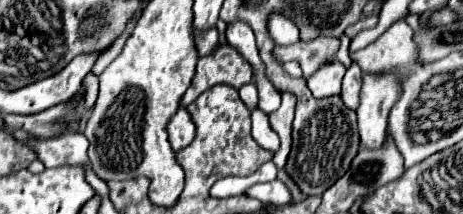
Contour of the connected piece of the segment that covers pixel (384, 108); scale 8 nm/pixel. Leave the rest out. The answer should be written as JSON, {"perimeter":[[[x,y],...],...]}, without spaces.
{"perimeter":[[[364,73],[362,105],[358,109],[360,149],[378,149],[386,137],[390,107],[400,97],[400,85],[392,75]]]}

